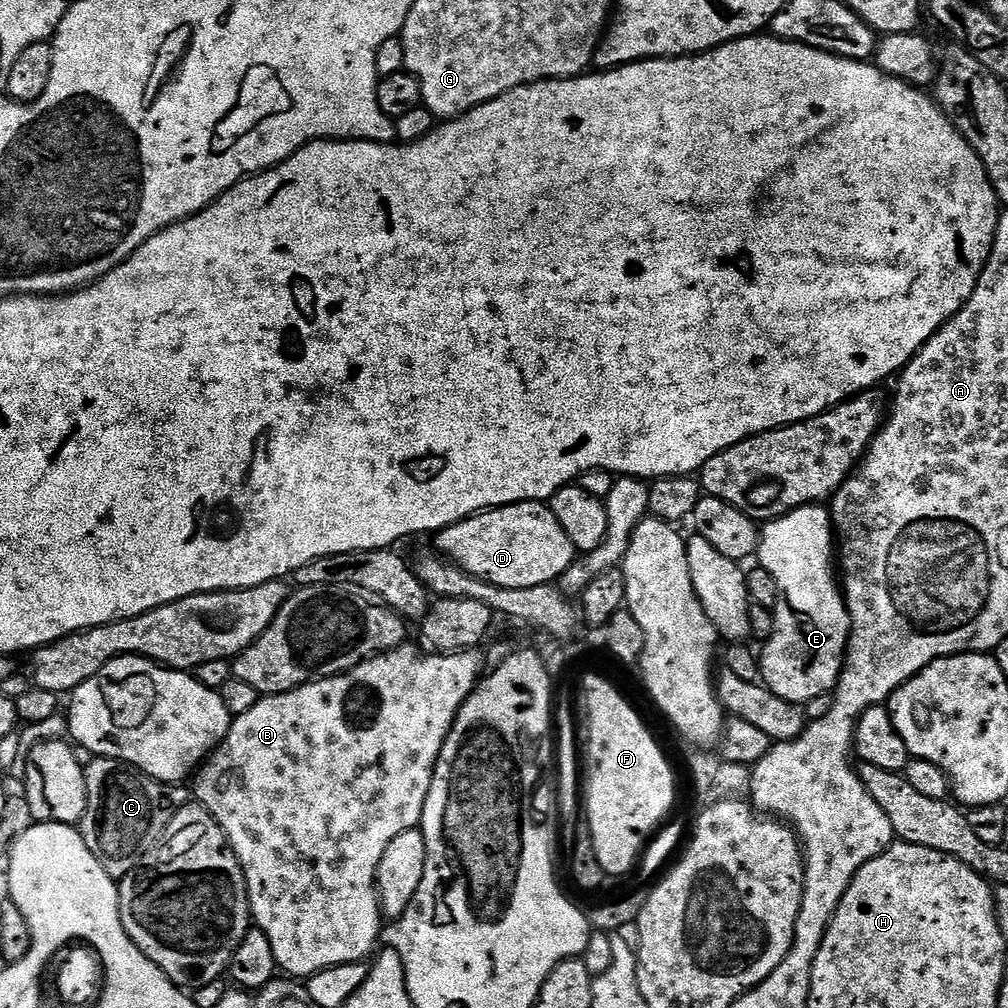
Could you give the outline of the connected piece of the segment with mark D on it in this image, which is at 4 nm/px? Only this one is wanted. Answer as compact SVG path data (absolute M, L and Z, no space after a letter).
M523 500L520 504L508 504L504 508L489 508L477 512L475 516L468 516L435 533L434 540L435 551L445 560L452 561L464 572L499 588L533 588L552 584L559 581L564 571L578 560L574 542L570 542L570 534L562 530L558 518L554 518L551 507L539 500Z

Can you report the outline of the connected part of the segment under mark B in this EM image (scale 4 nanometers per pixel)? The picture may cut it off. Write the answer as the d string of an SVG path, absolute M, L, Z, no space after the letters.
M405 642L398 648L363 660L349 672L325 680L311 680L300 688L277 696L261 696L260 701L252 709L246 710L246 714L233 719L226 738L215 752L205 759L195 777L195 799L200 807L205 808L218 822L237 862L240 863L248 887L251 919L255 927L260 928L262 934L266 934L266 938L270 938L270 947L274 949L276 966L281 973L289 972L292 975L289 977L292 978L309 978L326 968L338 967L340 964L355 964L366 958L363 956L373 955L377 947L376 939L380 936L380 920L382 921L380 894L376 891L376 867L382 862L382 854L386 854L386 846L394 842L398 834L419 825L424 813L426 794L430 790L432 772L436 769L442 746L450 734L456 715L460 713L460 708L472 689L480 683L485 671L484 660L480 654L476 650L451 654L425 654L415 643Z

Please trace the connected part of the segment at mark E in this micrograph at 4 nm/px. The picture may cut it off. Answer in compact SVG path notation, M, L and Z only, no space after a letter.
M805 506L795 508L777 520L767 521L760 533L758 564L774 574L782 597L774 609L776 621L772 636L763 641L764 653L761 651L758 656L760 675L763 683L771 692L778 694L778 698L786 698L791 704L803 706L835 689L840 681L840 671L844 668L848 636L852 632L848 603L844 600L838 572L834 567L834 529L829 509L824 506Z

